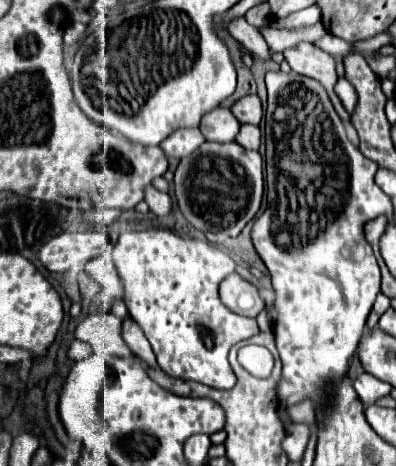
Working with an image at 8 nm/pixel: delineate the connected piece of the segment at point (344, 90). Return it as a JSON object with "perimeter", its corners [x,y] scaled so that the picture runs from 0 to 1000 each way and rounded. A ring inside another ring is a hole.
{"perimeter":[[[854,170],[843,195],[854,200],[854,208],[864,212],[864,225],[879,242],[889,242],[889,234],[899,230],[899,191],[889,191],[889,178],[874,170]]]}

